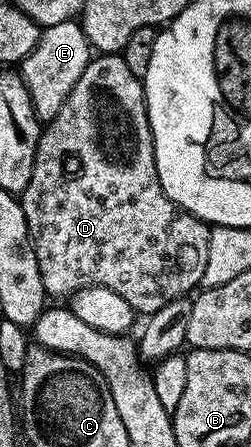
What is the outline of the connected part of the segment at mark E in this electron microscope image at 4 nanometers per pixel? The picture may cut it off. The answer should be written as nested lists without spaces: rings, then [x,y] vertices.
[[[77,19],[59,21],[59,25],[42,30],[39,45],[35,45],[19,65],[21,80],[31,93],[31,105],[38,119],[48,121],[63,109],[67,97],[71,97],[71,89],[75,89],[75,81],[83,77],[83,69],[87,69],[90,58],[90,45]]]

